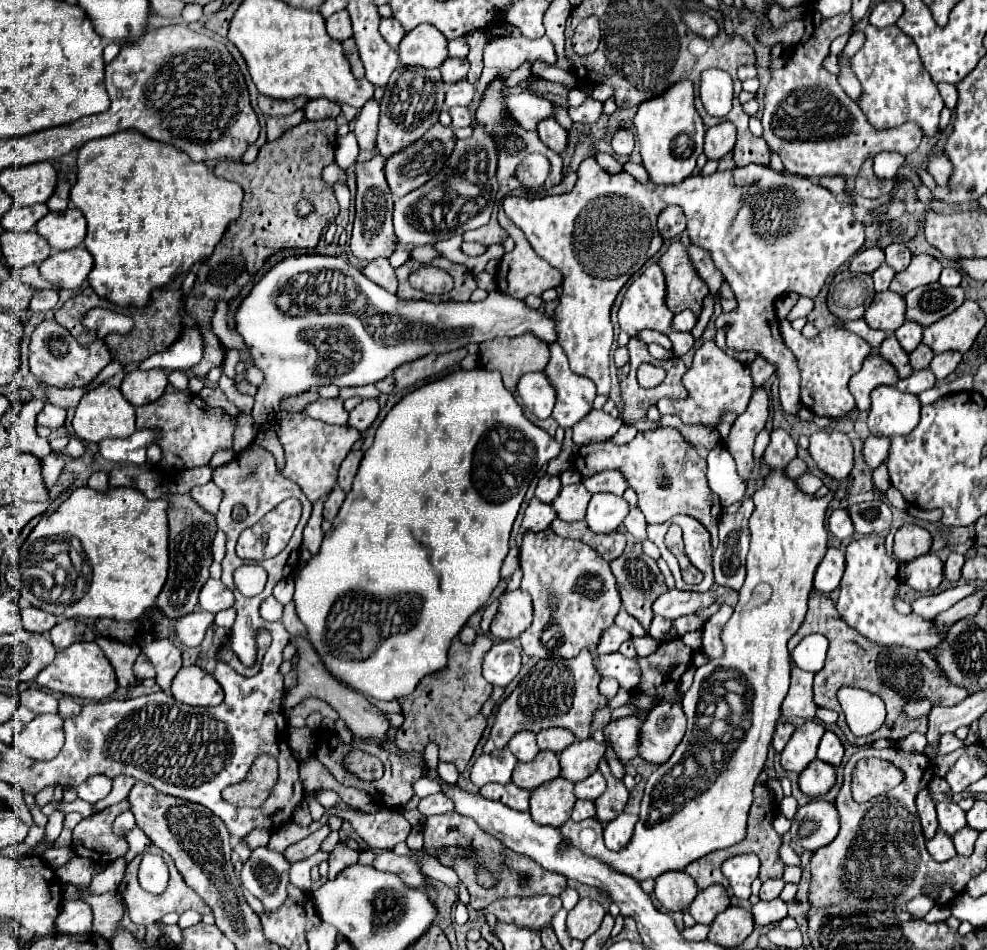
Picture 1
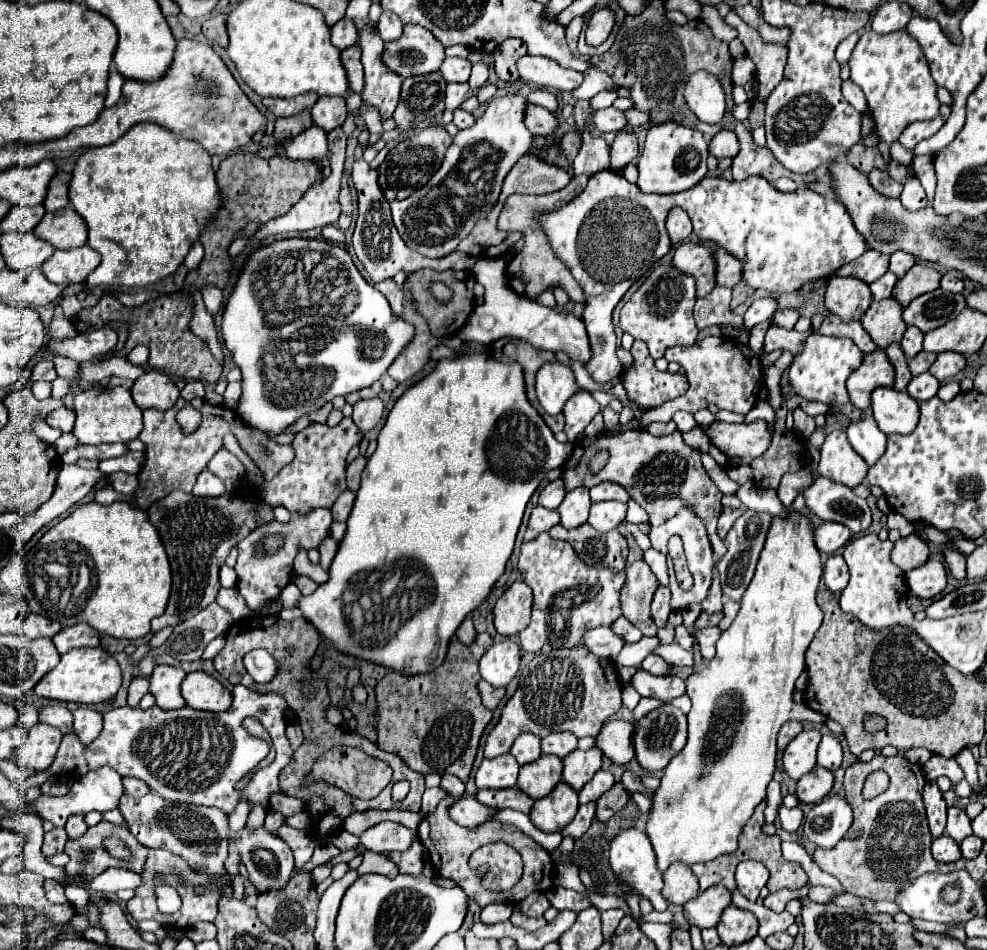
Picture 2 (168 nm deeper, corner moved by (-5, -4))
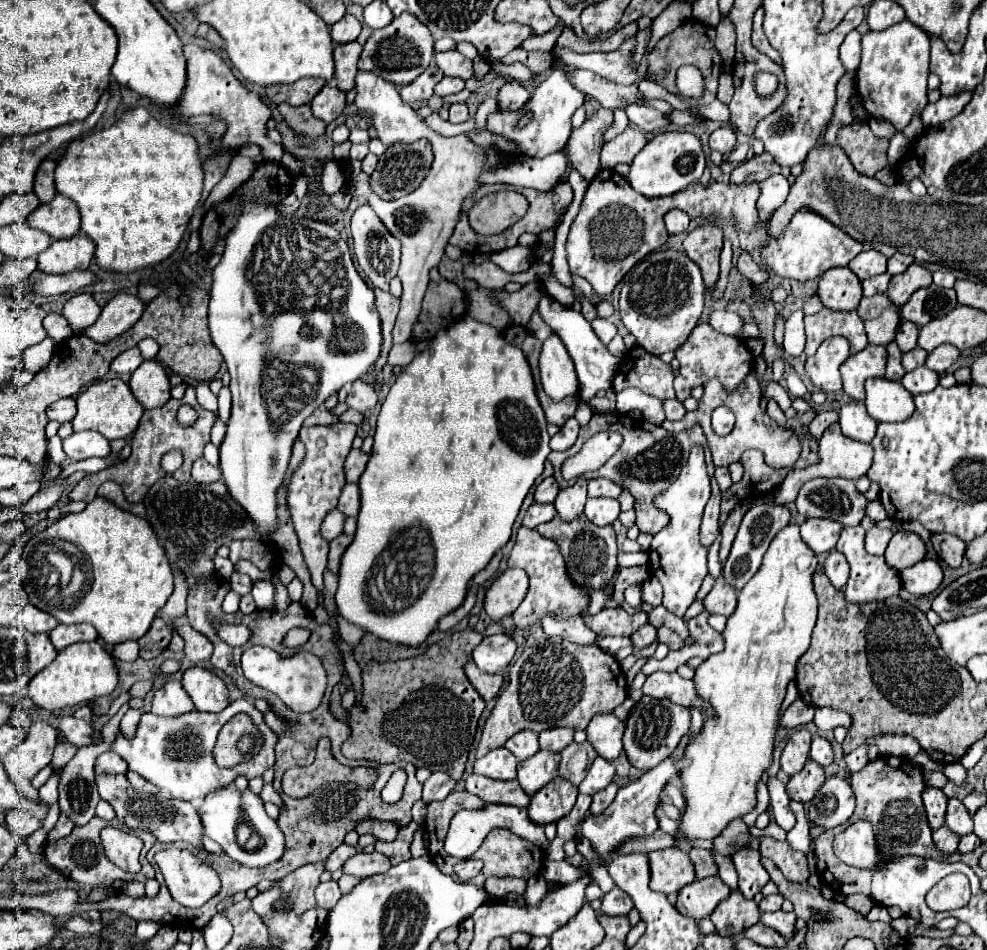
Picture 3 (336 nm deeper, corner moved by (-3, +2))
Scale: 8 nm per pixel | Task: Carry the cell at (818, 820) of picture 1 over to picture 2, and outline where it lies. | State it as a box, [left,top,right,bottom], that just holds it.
[802,796,852,848]

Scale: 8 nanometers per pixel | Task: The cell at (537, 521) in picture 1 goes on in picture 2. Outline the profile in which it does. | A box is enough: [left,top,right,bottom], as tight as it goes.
[524,506,560,542]

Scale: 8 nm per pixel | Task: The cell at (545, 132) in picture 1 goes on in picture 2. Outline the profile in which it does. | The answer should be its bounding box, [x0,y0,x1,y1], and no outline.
[526,104,558,136]

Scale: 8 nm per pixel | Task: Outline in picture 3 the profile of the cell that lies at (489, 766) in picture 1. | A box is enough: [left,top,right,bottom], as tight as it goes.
[474,748,518,780]

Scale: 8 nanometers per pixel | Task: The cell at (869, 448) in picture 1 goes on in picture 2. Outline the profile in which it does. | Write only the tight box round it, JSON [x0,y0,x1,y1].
[846,416,886,466]

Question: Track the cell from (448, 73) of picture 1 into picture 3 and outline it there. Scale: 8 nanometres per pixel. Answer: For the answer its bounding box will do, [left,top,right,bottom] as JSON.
[436,50,474,80]

